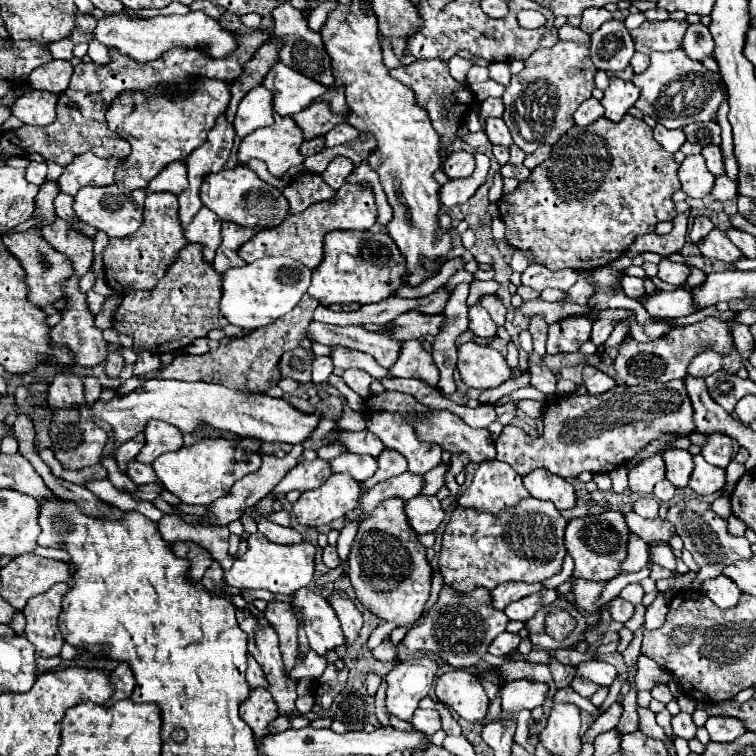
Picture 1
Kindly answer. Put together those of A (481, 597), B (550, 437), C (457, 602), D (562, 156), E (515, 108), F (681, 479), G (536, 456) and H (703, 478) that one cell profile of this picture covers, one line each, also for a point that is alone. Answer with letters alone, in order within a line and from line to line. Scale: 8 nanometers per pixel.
A C
B G
D
E
F
H

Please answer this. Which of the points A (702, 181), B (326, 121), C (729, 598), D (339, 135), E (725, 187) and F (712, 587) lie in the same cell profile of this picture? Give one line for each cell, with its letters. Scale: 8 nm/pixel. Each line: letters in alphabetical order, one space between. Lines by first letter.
A
B
C F
D
E

